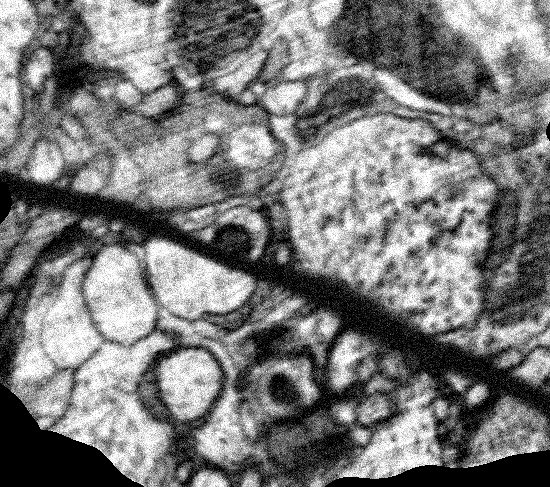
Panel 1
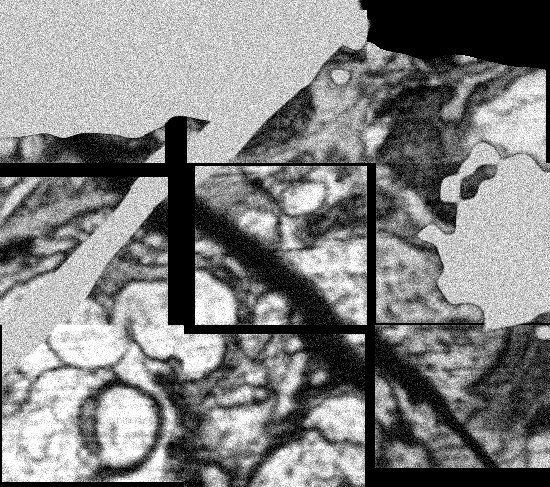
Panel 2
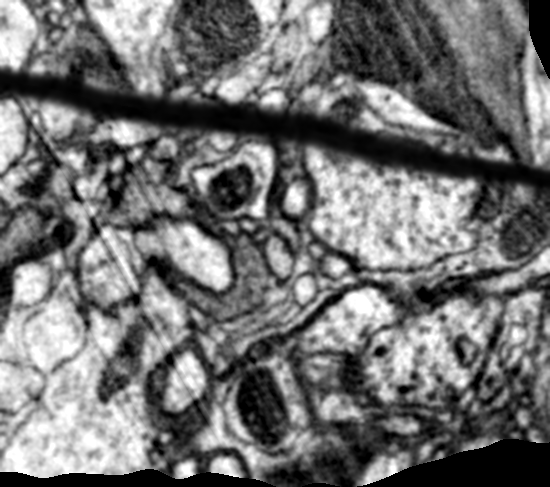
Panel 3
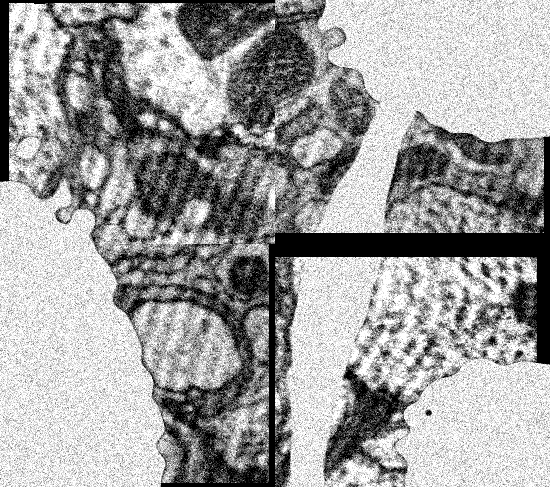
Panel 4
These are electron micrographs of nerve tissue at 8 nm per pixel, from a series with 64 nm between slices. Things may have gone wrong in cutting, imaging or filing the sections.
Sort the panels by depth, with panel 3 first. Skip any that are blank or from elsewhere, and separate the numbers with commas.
3, 1, 2, 4

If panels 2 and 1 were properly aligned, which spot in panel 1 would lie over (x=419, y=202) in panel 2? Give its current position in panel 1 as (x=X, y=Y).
(x=397, y=80)

